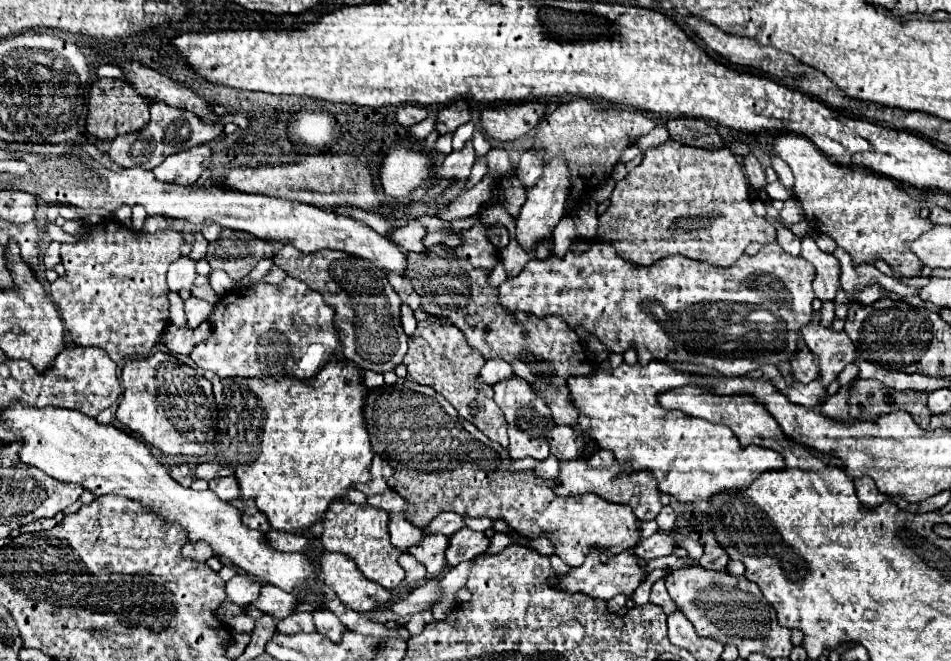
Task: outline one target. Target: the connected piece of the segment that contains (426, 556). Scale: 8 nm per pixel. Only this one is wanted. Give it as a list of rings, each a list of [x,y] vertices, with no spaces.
[[[425,534],[421,542],[409,546],[409,554],[415,556],[431,576],[437,576],[445,568],[445,550],[447,550],[447,536],[441,534]]]

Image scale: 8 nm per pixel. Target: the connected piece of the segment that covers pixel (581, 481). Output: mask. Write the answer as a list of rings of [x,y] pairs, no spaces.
[[[561,462],[559,466],[559,476],[555,478],[557,486],[553,488],[555,494],[559,496],[573,496],[573,494],[597,494],[601,498],[605,498],[607,502],[617,502],[617,504],[629,504],[635,512],[635,516],[645,522],[645,520],[655,520],[655,516],[661,512],[663,504],[659,502],[659,490],[657,490],[657,482],[653,478],[653,474],[649,472],[643,472],[643,474],[617,474],[613,476],[613,472],[609,468],[591,468],[589,464],[583,464],[583,462]]]

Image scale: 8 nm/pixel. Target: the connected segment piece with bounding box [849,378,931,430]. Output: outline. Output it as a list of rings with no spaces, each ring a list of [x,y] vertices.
[[[857,378],[853,390],[849,392],[849,414],[853,420],[875,420],[883,414],[891,414],[895,410],[905,410],[913,416],[913,420],[927,430],[931,412],[927,408],[927,394],[917,392],[899,392],[889,390],[877,380],[861,380]]]

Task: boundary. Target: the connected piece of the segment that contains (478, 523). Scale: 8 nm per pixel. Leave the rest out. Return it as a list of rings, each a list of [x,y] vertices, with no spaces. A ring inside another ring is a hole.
[[[464,516],[466,525],[479,532],[485,532],[487,529],[493,527],[493,522],[487,517],[480,517],[480,518],[469,518]]]

